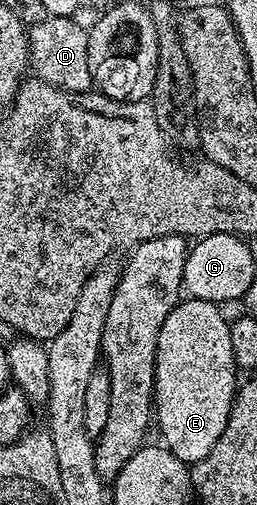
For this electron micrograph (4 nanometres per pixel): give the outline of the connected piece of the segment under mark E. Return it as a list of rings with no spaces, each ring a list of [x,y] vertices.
[[[180,299],[173,311],[165,318],[161,334],[155,347],[155,403],[153,418],[157,423],[157,432],[163,435],[162,443],[185,465],[193,465],[221,438],[225,422],[229,422],[231,407],[237,391],[237,365],[233,354],[233,338],[228,317],[223,317],[224,309],[213,302],[204,300]]]

